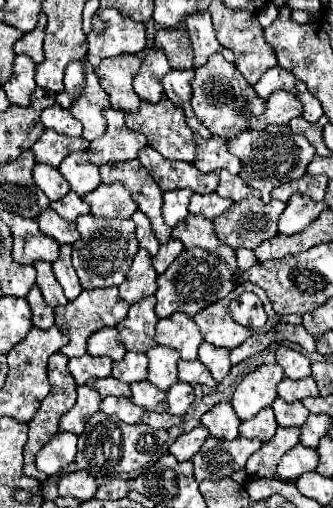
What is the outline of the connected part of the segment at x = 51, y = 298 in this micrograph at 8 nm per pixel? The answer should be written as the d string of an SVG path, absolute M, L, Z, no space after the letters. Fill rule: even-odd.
M35 262L33 264L35 270L37 270L37 286L45 298L45 302L49 306L59 306L59 304L67 304L67 298L59 286L59 282L55 280L53 276L53 270L51 270L51 264L49 262Z

